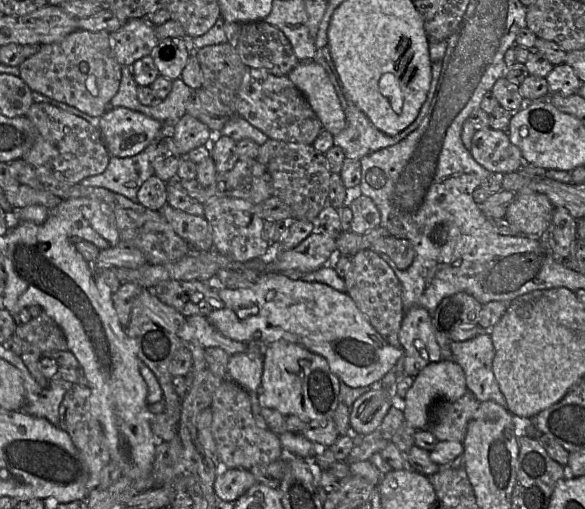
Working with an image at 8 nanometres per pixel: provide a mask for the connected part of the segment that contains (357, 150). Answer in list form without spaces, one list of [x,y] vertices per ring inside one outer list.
[[[441,60],[432,63],[430,89],[417,118],[405,130],[395,136],[386,135],[377,129],[368,117],[359,108],[355,107],[342,87],[342,92],[346,95],[349,104],[345,111],[347,124],[345,129],[334,136],[334,144],[343,149],[346,158],[360,160],[370,153],[399,143],[415,131],[427,115],[437,89],[440,75]]]

